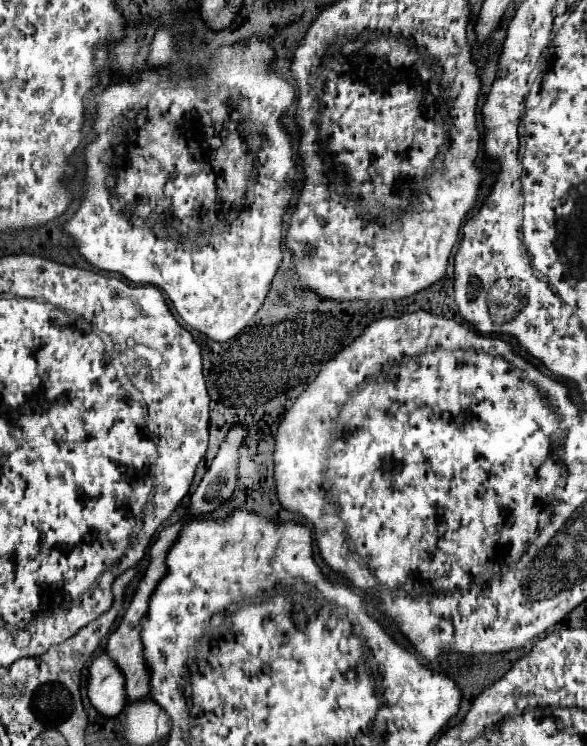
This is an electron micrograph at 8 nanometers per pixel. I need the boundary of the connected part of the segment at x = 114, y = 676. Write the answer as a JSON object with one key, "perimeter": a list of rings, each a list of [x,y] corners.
{"perimeter":[[[105,652],[89,666],[87,696],[105,718],[113,718],[125,708],[125,678],[121,678],[117,664],[113,664],[111,658],[105,658]]]}

